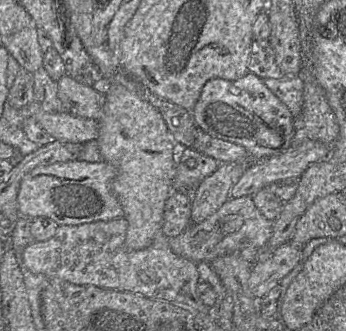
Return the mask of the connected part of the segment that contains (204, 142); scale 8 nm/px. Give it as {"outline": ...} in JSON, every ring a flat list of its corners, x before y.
{"outline":[[199,128,196,129,193,148,214,158,220,164,249,159,248,152,243,146,212,137]]}

